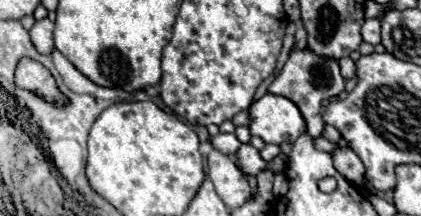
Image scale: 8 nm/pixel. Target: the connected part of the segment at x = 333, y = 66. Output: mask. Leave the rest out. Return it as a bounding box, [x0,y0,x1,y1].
[268,49,346,137]

